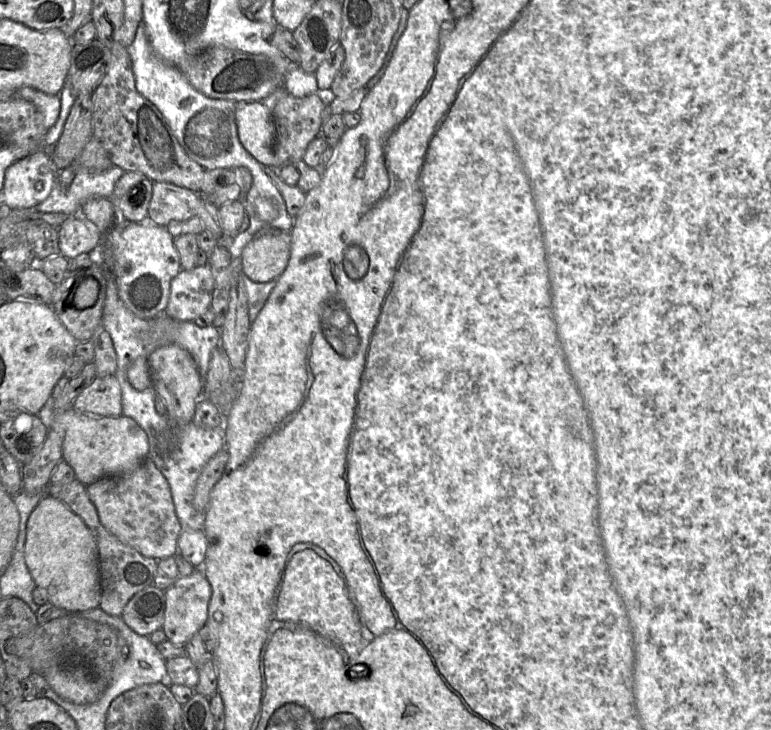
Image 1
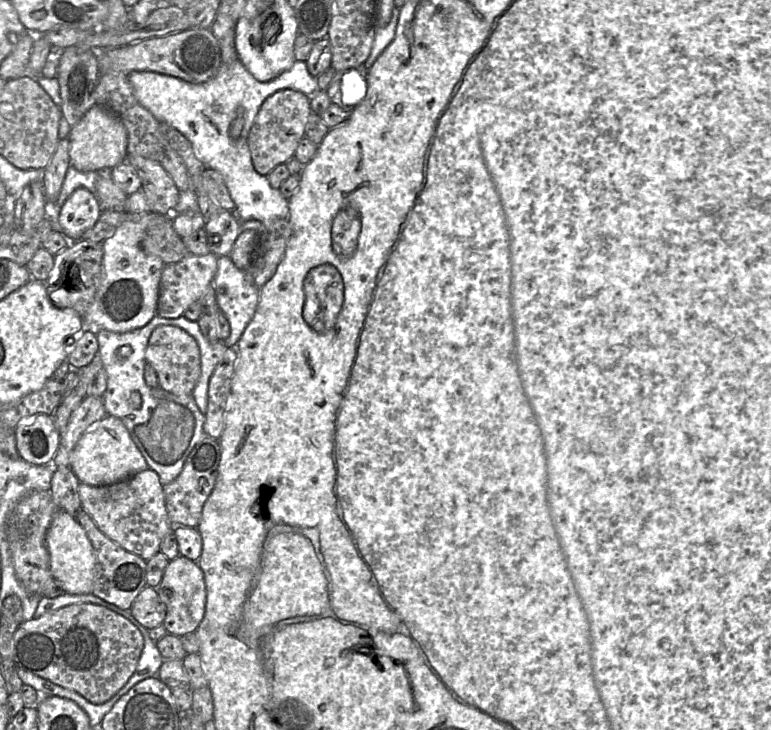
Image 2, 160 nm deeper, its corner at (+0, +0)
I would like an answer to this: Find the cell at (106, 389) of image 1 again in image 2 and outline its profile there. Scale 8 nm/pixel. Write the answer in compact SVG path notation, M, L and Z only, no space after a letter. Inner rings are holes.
M85 396L74 409L60 442L56 455L52 459L54 467L69 466L70 454L83 433L96 421L107 415L102 397Z

